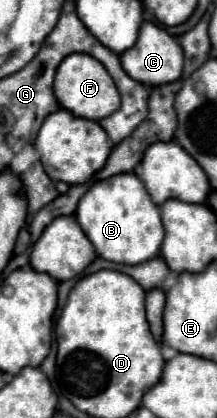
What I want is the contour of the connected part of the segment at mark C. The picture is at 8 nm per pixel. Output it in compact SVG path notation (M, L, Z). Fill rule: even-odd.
M148 21L142 23L136 45L132 49L124 51L120 55L120 61L122 61L122 69L126 71L128 77L132 77L144 85L152 85L152 87L178 81L182 75L182 65L184 65L182 47L178 45L176 37L172 37L170 33L166 33L164 29L160 29L158 25L148 23Z

